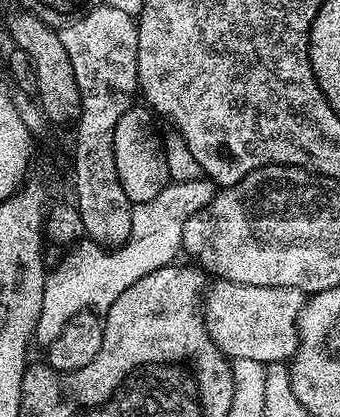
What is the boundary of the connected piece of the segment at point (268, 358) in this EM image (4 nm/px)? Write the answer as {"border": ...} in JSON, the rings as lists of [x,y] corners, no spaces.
{"border":[[[217,279],[203,298],[205,326],[230,359],[255,359],[265,366],[285,363],[297,354],[297,320],[306,300],[306,293],[295,287],[255,287]]]}

